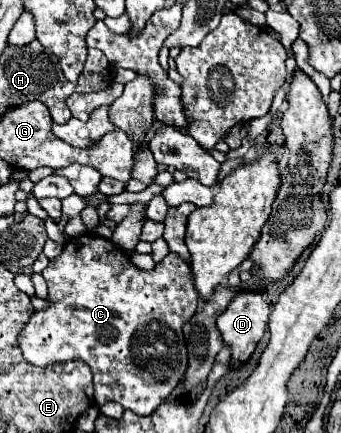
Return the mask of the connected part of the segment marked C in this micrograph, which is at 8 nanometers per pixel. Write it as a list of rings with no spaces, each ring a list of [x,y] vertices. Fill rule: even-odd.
[[[84,233],[76,239],[68,239],[62,253],[42,271],[42,277],[48,281],[48,307],[34,311],[18,335],[26,361],[36,367],[84,361],[94,373],[94,401],[98,405],[116,401],[136,415],[150,415],[162,405],[182,381],[188,363],[182,325],[192,319],[198,307],[188,263],[180,259],[180,255],[168,253],[152,271],[142,271],[130,261],[128,253],[118,249],[112,241]]]

